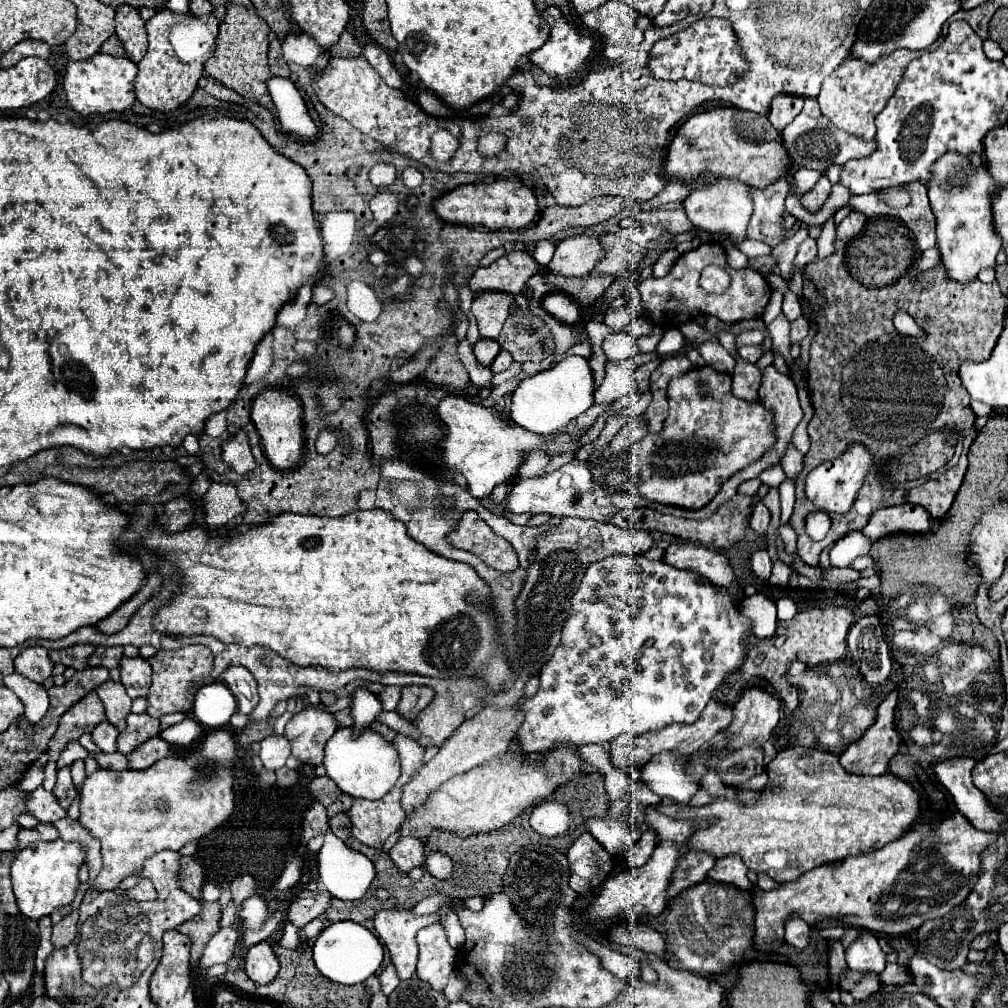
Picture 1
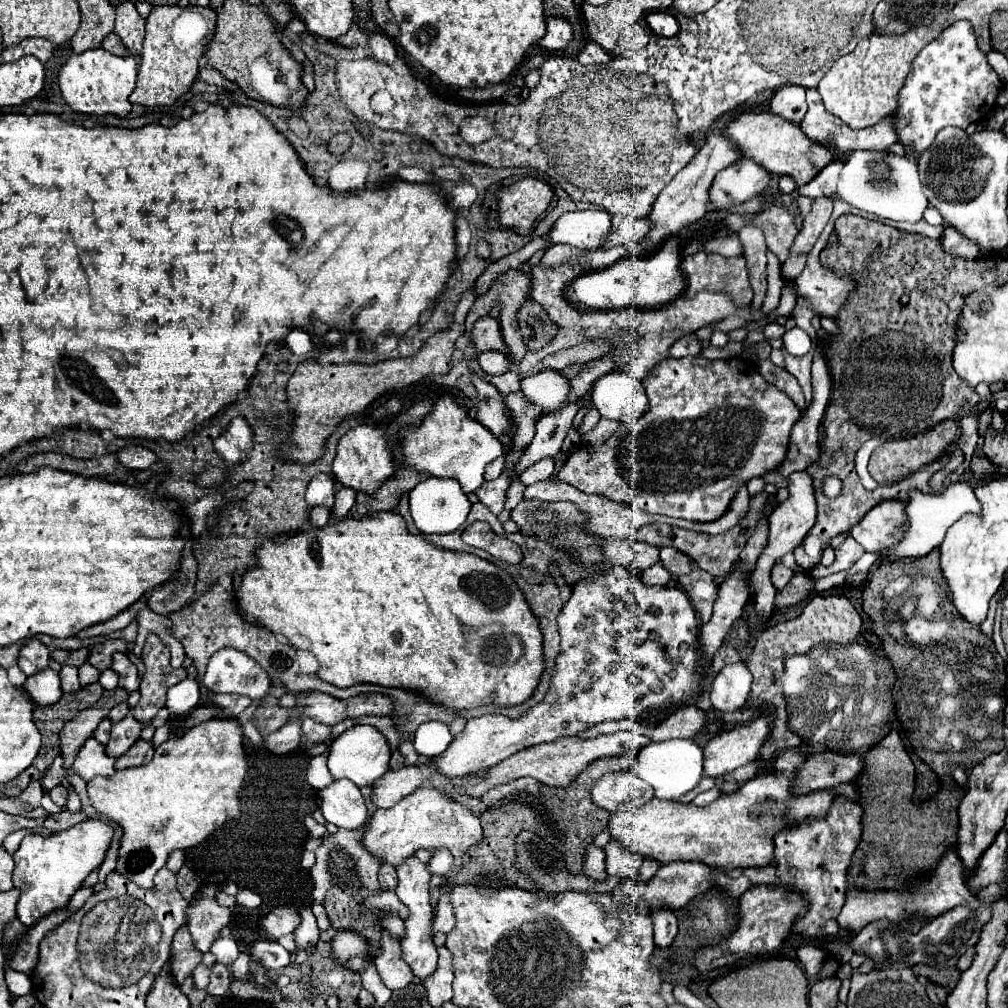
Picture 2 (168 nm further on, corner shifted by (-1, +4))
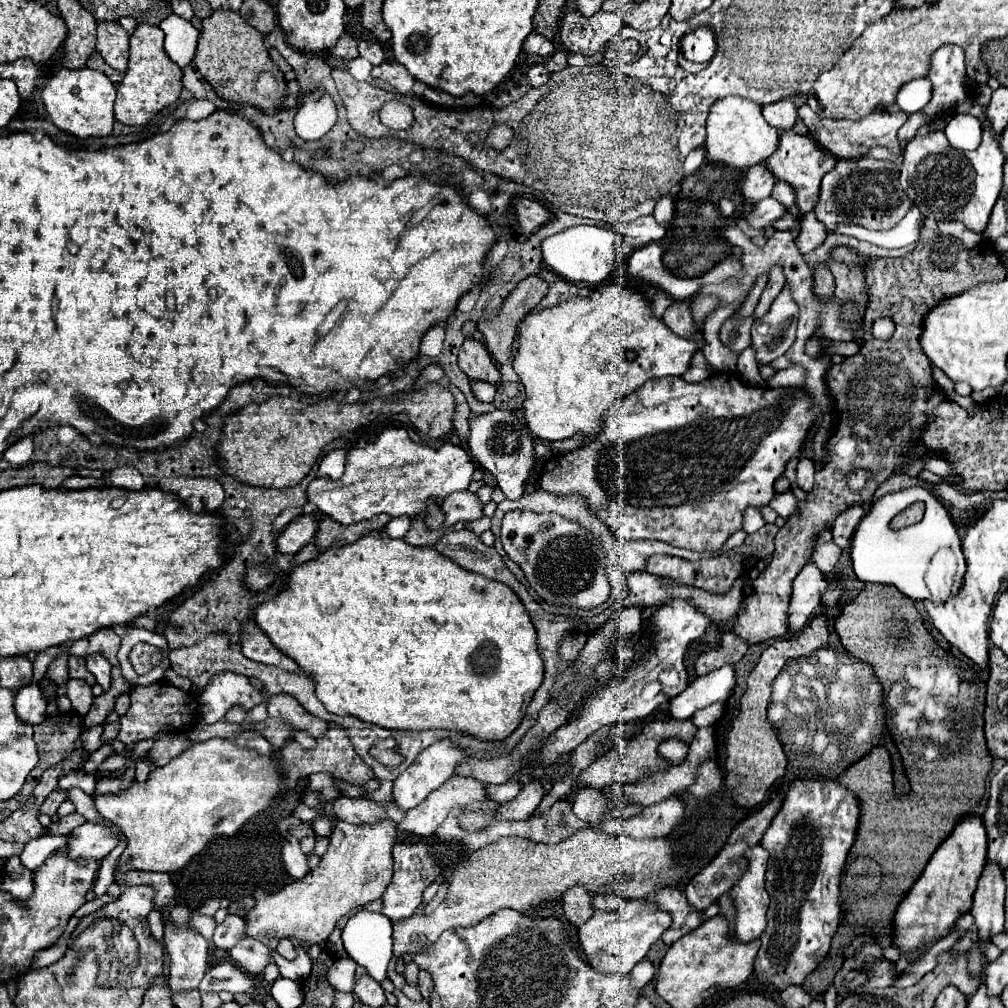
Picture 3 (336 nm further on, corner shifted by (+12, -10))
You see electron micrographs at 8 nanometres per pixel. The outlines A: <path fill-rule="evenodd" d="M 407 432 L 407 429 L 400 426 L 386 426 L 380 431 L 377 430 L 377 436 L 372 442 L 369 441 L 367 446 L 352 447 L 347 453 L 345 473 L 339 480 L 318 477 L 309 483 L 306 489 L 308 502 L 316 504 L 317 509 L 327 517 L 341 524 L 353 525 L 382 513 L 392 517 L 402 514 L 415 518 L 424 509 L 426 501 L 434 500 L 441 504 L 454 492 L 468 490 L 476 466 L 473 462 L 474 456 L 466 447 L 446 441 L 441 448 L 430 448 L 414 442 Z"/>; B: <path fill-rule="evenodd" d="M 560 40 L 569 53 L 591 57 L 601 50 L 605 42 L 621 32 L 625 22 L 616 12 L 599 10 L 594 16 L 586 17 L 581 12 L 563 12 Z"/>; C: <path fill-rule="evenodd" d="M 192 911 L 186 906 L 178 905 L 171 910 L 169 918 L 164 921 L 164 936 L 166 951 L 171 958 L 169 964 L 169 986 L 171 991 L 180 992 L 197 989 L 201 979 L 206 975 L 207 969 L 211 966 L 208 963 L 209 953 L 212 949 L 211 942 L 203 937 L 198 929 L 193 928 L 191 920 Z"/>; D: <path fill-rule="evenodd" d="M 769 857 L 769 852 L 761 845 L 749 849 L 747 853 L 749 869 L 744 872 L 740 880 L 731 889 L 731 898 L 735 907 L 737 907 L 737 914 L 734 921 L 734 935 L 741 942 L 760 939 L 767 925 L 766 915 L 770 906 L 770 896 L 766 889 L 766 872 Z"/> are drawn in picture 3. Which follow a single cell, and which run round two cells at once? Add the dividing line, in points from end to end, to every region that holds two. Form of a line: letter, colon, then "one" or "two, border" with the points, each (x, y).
A: one
B: one
C: one
D: one

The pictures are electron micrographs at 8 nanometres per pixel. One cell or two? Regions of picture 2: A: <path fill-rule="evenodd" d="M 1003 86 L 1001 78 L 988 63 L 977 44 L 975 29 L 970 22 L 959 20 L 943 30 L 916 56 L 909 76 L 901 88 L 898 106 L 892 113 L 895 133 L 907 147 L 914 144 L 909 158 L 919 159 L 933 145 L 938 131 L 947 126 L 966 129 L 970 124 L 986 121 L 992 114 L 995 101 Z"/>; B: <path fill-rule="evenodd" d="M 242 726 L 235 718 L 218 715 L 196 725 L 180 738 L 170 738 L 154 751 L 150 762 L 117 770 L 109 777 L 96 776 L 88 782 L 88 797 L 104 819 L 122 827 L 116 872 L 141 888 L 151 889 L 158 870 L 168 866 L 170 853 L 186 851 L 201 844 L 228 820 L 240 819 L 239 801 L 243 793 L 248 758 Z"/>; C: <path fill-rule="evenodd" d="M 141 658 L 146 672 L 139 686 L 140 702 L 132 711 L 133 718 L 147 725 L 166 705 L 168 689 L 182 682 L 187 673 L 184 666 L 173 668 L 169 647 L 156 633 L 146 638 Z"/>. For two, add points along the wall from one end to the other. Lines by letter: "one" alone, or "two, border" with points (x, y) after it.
A: one
B: one
C: one

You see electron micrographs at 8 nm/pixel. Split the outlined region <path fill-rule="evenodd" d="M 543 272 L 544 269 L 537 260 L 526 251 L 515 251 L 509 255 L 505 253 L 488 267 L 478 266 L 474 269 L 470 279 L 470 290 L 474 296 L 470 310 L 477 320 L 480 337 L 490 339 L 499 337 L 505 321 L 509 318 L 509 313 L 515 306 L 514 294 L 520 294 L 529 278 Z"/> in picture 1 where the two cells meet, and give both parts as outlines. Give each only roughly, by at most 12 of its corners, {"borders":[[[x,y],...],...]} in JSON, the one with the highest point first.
{"borders":[[[526,251],[505,253],[470,279],[484,291],[520,294],[544,269]],[[514,294],[474,295],[471,312],[482,338],[496,339],[515,303]]]}

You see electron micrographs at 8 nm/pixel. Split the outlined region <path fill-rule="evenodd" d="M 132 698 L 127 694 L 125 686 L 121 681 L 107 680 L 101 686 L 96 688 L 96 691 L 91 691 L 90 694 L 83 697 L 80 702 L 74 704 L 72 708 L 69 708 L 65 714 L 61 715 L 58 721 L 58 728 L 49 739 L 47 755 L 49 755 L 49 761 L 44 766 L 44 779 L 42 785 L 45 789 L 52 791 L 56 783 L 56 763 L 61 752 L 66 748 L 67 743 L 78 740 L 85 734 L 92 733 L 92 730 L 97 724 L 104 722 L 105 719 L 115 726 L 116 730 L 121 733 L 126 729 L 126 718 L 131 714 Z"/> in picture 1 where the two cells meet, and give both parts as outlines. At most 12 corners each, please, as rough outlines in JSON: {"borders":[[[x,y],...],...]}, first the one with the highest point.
{"borders":[[[121,681],[96,688],[106,720],[121,733],[132,698]],[[96,691],[61,715],[49,739],[42,785],[52,791],[67,743],[92,733],[106,714]]]}

